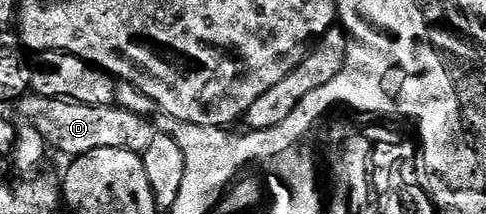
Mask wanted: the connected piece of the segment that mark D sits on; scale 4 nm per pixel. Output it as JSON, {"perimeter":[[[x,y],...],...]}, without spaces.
{"perimeter":[[[28,93],[18,100],[17,107],[27,119],[32,119],[34,130],[45,141],[70,157],[93,153],[93,149],[125,149],[143,152],[153,145],[157,128],[143,115],[135,111],[126,111],[123,105],[113,107],[94,107],[84,103],[74,103],[71,99],[46,99],[34,93]]]}

